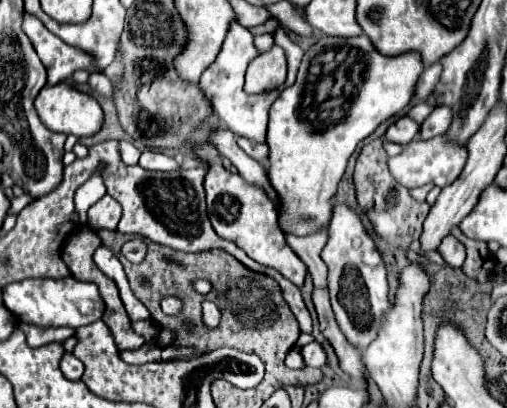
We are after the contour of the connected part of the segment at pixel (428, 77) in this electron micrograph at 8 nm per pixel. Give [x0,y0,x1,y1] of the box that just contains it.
[415,62,441,100]

